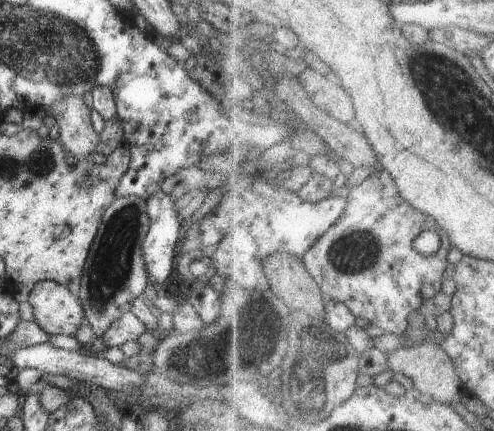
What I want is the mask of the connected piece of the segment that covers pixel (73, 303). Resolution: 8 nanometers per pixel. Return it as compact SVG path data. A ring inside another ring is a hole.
M46 280L36 283L30 291L27 301L33 308L34 323L38 327L42 327L48 335L74 336L78 327L84 323L84 307L80 303L80 297L58 282Z

